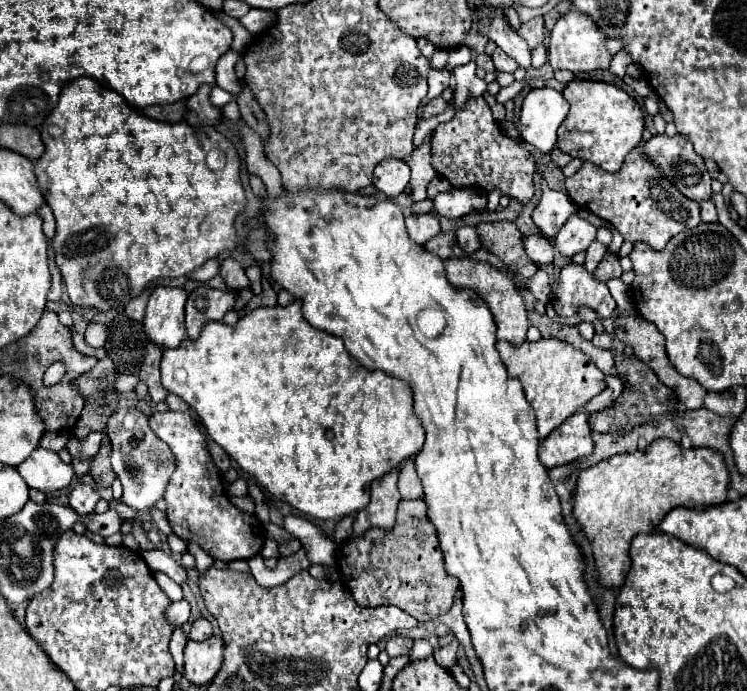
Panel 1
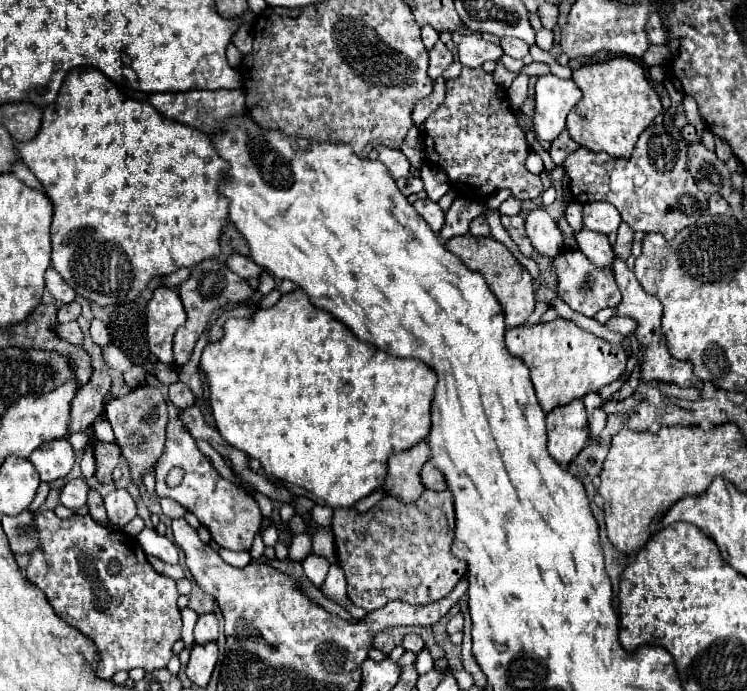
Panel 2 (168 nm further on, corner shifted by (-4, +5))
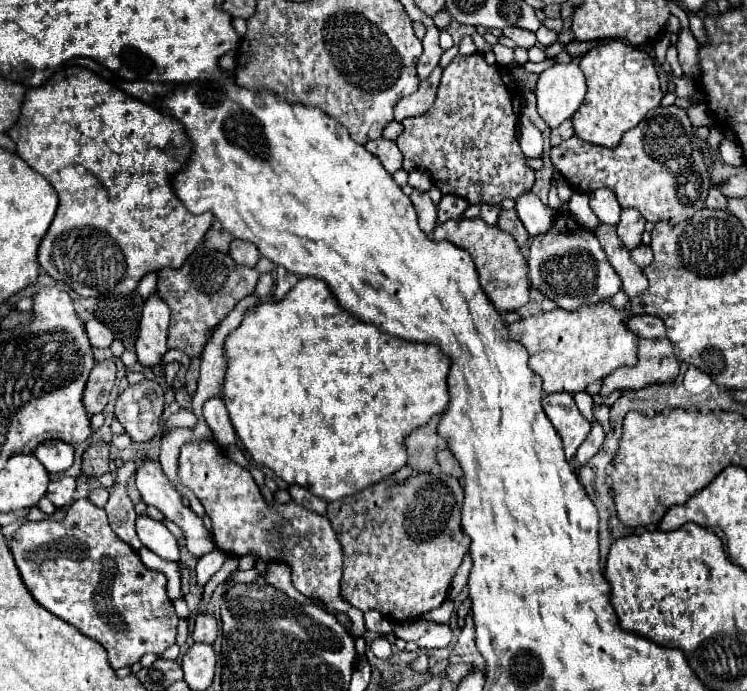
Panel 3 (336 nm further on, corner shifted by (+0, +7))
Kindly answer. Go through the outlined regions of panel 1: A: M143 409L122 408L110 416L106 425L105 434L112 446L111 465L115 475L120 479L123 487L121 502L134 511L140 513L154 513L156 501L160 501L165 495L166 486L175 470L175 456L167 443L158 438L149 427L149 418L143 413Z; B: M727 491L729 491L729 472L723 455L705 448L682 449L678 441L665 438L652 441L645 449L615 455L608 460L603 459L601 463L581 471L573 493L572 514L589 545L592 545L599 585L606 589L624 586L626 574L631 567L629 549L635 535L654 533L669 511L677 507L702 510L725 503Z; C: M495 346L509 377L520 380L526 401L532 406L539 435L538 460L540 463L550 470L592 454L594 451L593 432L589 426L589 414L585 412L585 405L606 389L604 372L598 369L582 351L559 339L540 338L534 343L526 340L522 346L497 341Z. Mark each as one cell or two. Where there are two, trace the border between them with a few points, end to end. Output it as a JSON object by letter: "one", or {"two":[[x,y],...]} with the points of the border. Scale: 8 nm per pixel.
{"A":"one","B":"one","C":{"two":[[584,410],[577,410],[543,439],[539,440]]}}

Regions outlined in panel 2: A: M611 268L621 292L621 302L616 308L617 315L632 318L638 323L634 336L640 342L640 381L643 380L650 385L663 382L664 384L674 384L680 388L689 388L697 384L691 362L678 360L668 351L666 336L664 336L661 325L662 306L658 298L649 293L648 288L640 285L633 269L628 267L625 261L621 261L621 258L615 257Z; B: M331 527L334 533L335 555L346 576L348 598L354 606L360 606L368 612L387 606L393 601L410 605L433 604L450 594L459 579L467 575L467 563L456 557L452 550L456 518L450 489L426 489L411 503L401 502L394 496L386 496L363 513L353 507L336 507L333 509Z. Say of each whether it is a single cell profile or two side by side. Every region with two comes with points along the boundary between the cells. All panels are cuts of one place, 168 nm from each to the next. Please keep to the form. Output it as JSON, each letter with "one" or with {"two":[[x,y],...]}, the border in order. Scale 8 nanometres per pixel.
{"A":"one","B":"one"}

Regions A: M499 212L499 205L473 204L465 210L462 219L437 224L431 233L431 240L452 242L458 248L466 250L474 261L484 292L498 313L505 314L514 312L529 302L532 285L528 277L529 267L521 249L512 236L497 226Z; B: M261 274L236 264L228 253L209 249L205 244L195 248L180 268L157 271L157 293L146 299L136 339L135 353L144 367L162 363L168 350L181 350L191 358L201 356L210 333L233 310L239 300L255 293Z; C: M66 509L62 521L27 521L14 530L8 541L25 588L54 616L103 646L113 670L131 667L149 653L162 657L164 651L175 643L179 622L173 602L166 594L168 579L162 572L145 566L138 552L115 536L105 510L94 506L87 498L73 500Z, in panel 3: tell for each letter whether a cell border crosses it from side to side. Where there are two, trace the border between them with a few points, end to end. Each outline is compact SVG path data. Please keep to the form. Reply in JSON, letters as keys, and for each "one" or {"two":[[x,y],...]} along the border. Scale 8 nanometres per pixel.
{"A":{"two":[[462,219],[480,217],[487,224],[496,225]]},"B":{"two":[[157,293],[170,311],[166,337],[166,346],[169,349]]},"C":"one"}

